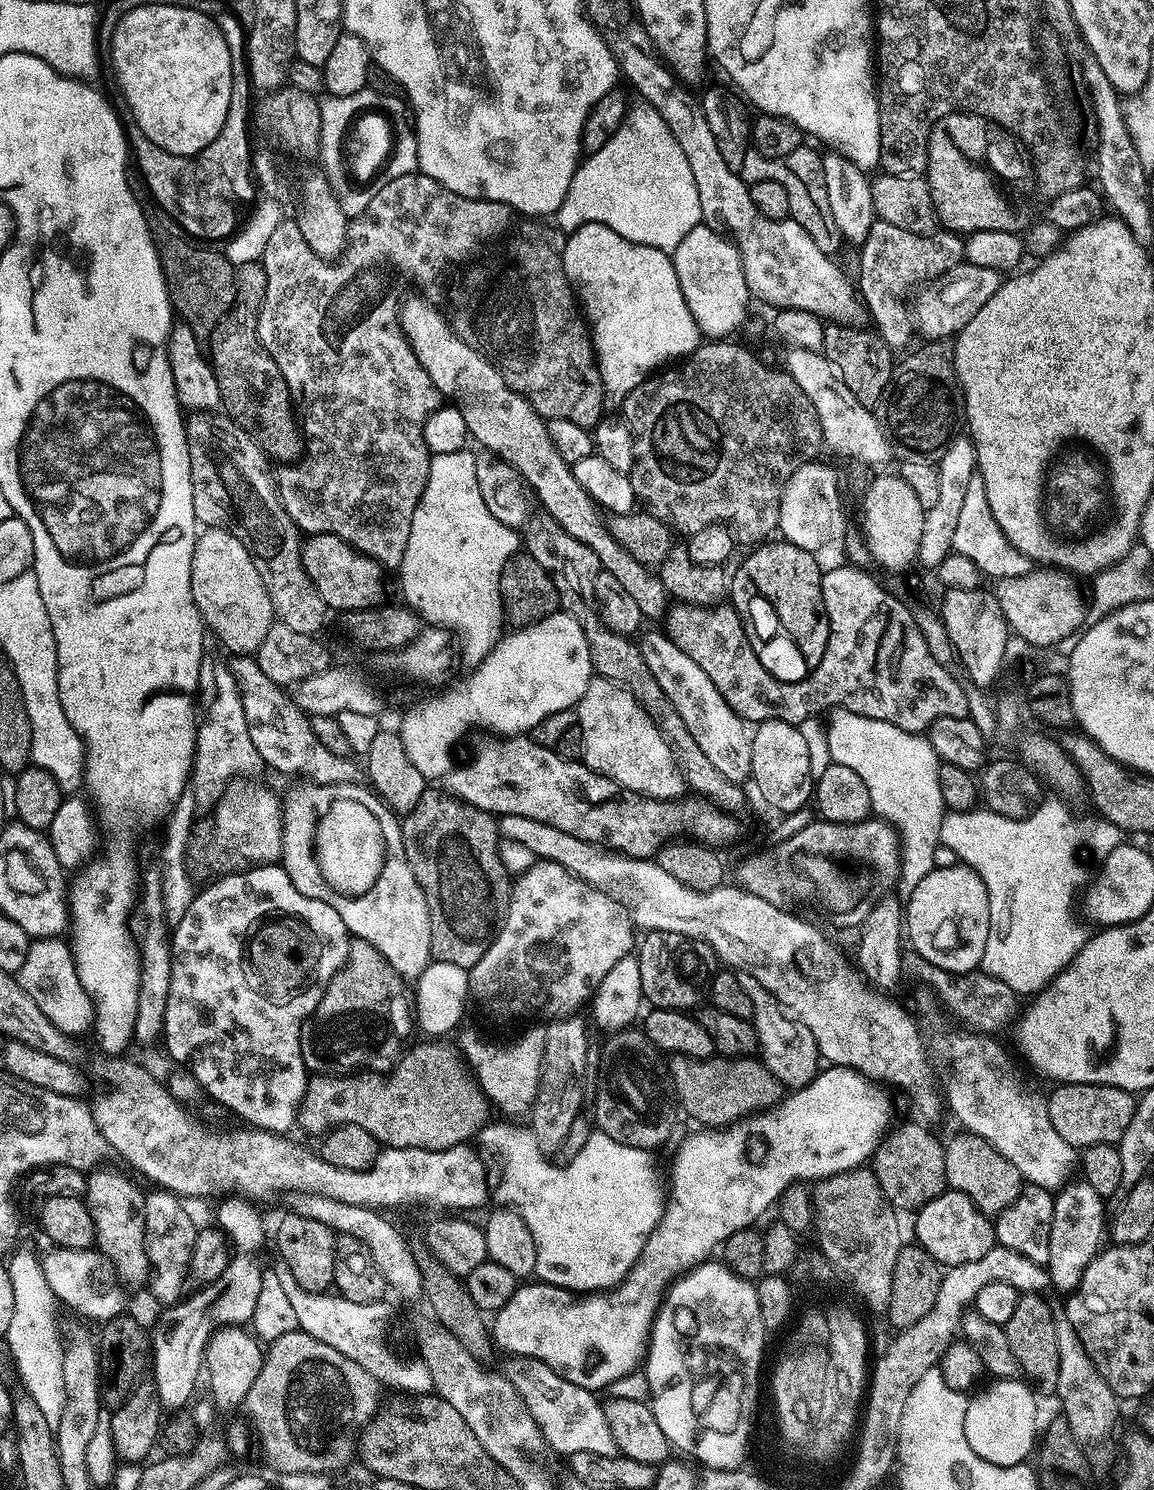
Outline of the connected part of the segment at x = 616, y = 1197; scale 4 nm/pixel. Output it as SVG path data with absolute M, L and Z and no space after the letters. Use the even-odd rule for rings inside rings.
M594 1130L586 1146L572 1160L561 1163L561 1168L548 1164L547 1155L532 1160L536 1149L528 1148L528 1144L520 1144L520 1152L512 1148L512 1164L505 1168L520 1168L520 1176L536 1180L536 1184L528 1184L526 1191L520 1192L514 1207L530 1226L530 1234L534 1234L539 1279L575 1293L581 1289L591 1294L615 1288L642 1254L649 1234L664 1213L666 1196L662 1184L660 1188L653 1153L614 1142L599 1130ZM580 1272L589 1277L580 1280Z

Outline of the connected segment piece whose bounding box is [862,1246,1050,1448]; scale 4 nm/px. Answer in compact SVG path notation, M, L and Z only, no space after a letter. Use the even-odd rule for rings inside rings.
M999 1246L986 1250L986 1254L975 1262L948 1268L941 1275L938 1295L934 1297L934 1306L930 1306L930 1314L926 1314L926 1318L918 1318L914 1326L897 1331L888 1349L877 1358L876 1365L871 1365L862 1418L868 1422L868 1444L872 1444L872 1448L880 1448L880 1444L888 1440L888 1432L892 1432L892 1428L900 1428L902 1409L906 1406L906 1398L910 1398L910 1390L914 1390L918 1378L922 1378L926 1370L939 1365L944 1352L954 1342L955 1336L952 1335L960 1332L962 1313L975 1301L978 1290L991 1280L1006 1282L1021 1290L1044 1290L1050 1284L1045 1265L1023 1256L1018 1250Z

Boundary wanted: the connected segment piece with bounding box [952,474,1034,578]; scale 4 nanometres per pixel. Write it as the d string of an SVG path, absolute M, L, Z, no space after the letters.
M979 474L972 476L970 486L966 486L966 498L962 498L962 510L958 512L958 527L954 532L952 546L956 554L970 558L985 577L1024 575L1034 568L1034 561L1026 553L1020 552L1000 528L994 510L990 508L990 502L987 501L984 480Z

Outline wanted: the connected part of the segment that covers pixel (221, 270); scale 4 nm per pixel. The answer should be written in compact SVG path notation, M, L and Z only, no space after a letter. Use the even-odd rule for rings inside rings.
M139 171L128 173L128 185L139 204L144 205L144 216L148 220L148 229L156 244L156 253L160 255L160 269L168 284L168 297L172 299L175 315L186 326L190 326L196 339L204 342L211 336L218 322L230 310L236 297L236 268L222 253L219 247L209 246L196 236L191 236L185 228L173 220L172 215L162 210L160 205L149 202L148 188Z

